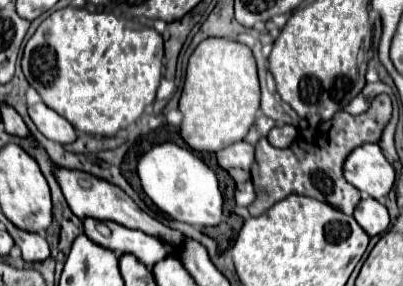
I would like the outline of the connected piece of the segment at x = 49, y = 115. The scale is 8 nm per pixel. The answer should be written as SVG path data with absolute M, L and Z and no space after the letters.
M45 103L29 105L29 117L47 139L59 143L73 143L77 139L77 131L73 129L73 125L69 125L65 117L49 109Z

